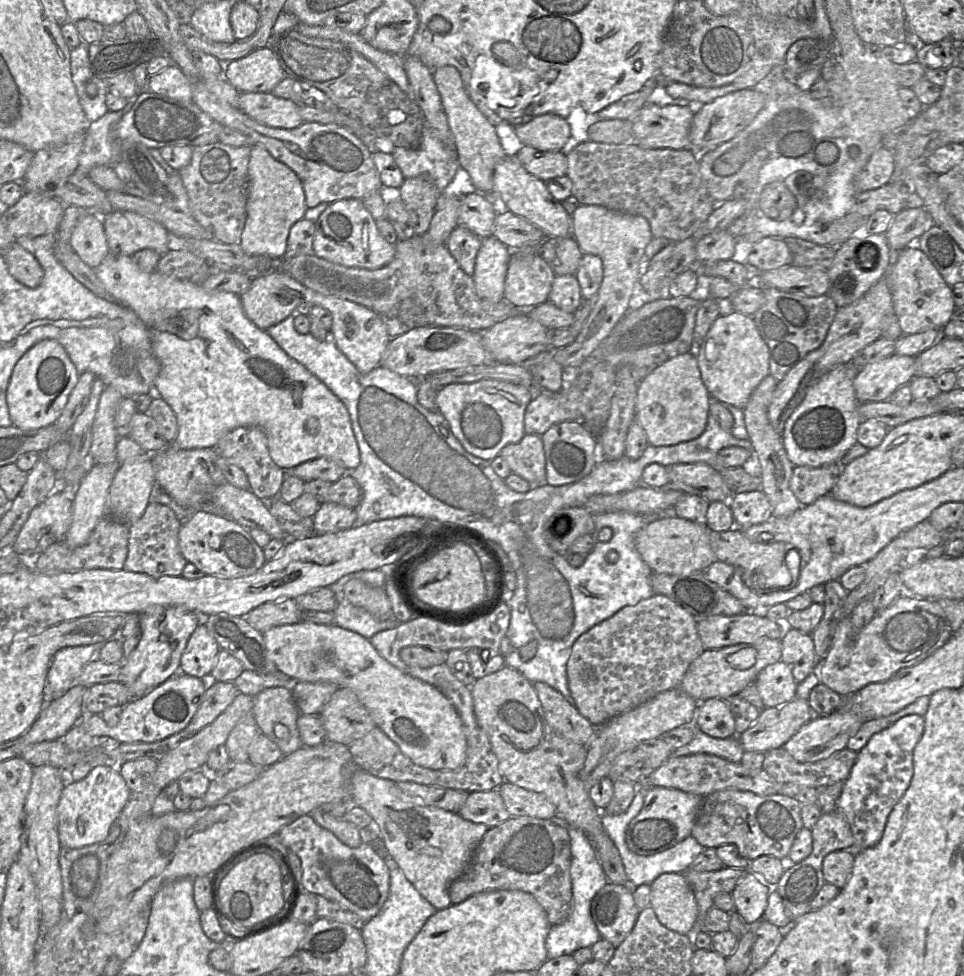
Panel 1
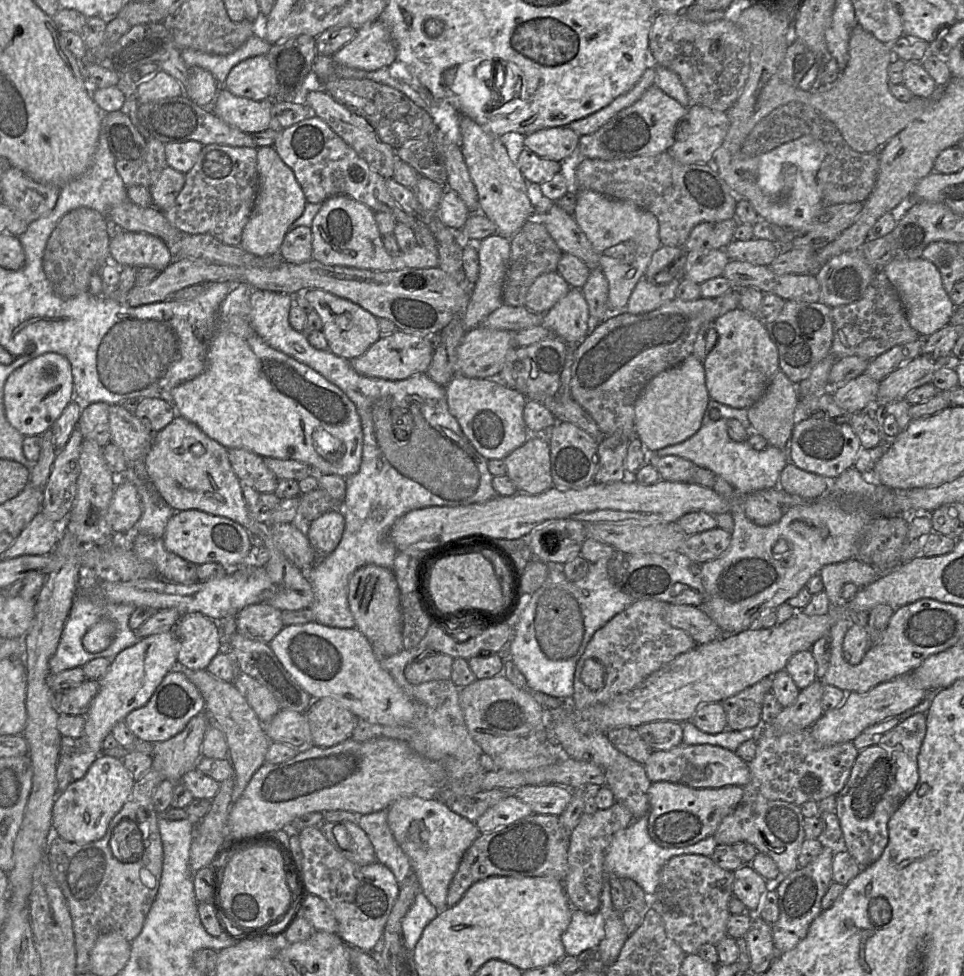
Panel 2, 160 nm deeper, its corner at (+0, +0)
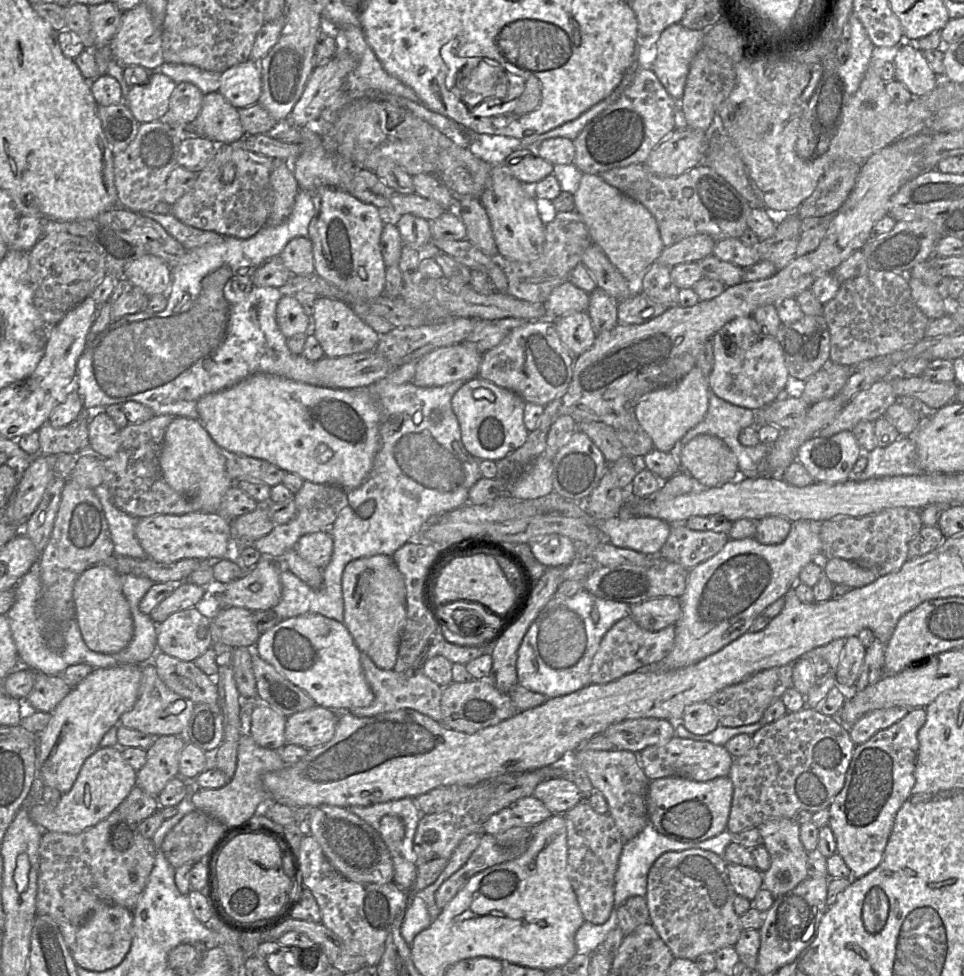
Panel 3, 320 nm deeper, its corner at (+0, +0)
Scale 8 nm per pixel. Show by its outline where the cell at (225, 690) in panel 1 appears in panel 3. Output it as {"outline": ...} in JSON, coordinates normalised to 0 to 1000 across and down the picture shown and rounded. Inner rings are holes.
{"outline":[[[189,753],[163,755],[151,768],[151,782],[142,790],[141,805],[163,817],[173,801],[186,794],[186,778],[194,760]]]}

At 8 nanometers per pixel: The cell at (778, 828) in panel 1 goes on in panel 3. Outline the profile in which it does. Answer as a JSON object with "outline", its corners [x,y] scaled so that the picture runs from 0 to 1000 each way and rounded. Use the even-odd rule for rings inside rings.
{"outline":[[[807,838],[793,842],[786,847],[791,865],[799,877],[799,889],[791,894],[791,910],[804,919],[825,910],[838,899],[837,876],[829,853],[830,845],[818,838]]]}

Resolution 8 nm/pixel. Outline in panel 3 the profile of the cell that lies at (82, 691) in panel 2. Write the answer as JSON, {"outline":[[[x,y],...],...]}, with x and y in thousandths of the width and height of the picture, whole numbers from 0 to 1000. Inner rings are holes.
{"outline":[[[36,689],[35,703],[25,719],[31,727],[53,731],[74,706],[63,692]]]}

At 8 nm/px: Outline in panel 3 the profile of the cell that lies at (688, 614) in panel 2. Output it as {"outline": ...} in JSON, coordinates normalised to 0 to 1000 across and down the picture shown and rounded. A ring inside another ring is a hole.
{"outline":[[[680,612],[654,620],[652,630],[665,643],[683,647],[701,639],[706,620],[703,613]]]}

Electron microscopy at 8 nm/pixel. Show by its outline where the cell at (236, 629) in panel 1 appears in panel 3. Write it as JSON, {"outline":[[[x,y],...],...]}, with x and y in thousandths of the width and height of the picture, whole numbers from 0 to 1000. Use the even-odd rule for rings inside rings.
{"outline":[[[266,669],[261,672],[261,684],[266,699],[266,714],[270,721],[283,724],[296,735],[328,722],[317,709]]]}

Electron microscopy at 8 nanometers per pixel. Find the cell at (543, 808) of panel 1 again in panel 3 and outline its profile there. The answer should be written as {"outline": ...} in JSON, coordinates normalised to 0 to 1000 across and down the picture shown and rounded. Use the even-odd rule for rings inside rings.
{"outline":[[[589,796],[572,797],[559,802],[552,816],[574,834],[585,834],[607,821],[598,803]]]}

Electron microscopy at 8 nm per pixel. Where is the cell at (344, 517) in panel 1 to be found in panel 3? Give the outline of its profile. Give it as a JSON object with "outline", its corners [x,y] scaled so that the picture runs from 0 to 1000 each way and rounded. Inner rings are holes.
{"outline":[[[331,544],[314,548],[306,564],[321,578],[336,583],[343,575],[346,563],[342,544]]]}

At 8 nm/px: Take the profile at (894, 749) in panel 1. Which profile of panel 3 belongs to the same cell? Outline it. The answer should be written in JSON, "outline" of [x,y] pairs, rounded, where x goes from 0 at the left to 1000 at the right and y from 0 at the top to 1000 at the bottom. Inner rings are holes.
{"outline":[[[960,725],[945,726],[935,738],[886,766],[876,805],[859,828],[868,874],[883,891],[885,900],[897,898],[916,880],[928,836],[950,801],[951,752],[960,739]]]}

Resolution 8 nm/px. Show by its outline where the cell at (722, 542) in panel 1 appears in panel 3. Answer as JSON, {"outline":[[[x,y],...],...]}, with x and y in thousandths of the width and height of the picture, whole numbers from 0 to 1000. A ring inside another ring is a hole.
{"outline":[[[710,536],[698,537],[683,571],[716,584],[743,569],[756,552],[752,546],[720,544]]]}

